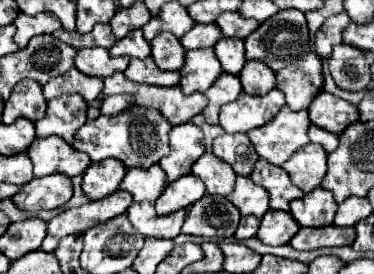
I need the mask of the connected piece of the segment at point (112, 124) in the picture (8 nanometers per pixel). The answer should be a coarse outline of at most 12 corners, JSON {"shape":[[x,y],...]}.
{"shape":[[130,106],[88,120],[74,148],[126,168],[160,162],[172,124]]}

